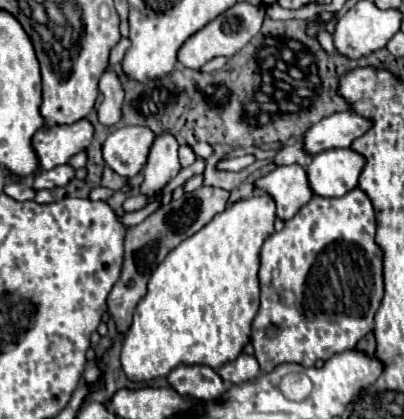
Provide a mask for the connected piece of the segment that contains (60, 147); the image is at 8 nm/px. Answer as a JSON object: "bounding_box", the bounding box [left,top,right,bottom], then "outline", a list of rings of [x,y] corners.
{"bounding_box":[33,119,93,169],"outline":[[[79,119],[71,125],[41,127],[33,137],[33,147],[41,169],[53,169],[67,163],[75,153],[87,149],[93,139],[93,125],[89,119]]]}

